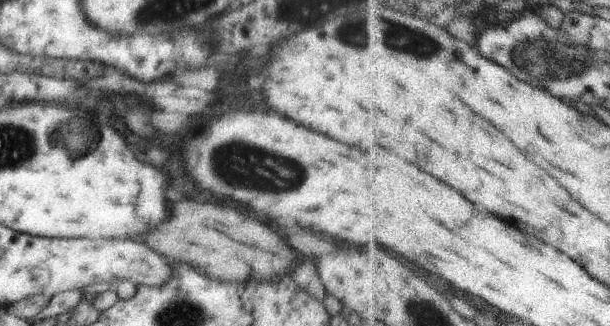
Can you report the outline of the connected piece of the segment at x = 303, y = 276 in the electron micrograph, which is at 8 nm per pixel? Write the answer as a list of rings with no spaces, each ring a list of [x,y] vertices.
[[[299,255],[287,273],[283,276],[291,277],[294,283],[303,289],[311,297],[321,302],[329,302],[329,296],[325,290],[325,286],[321,282],[318,271],[319,257]]]

